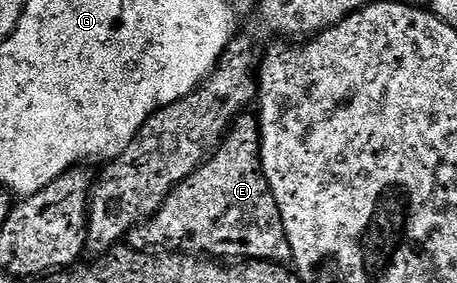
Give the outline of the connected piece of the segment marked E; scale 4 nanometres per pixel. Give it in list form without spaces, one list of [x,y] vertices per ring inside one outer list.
[[[253,118],[249,128],[241,132],[245,140],[222,140],[220,148],[200,164],[163,202],[158,212],[133,228],[127,237],[128,247],[142,250],[168,250],[170,252],[187,252],[194,256],[220,258],[225,262],[244,262],[247,260],[276,260],[285,262],[292,257],[293,251],[287,242],[283,230],[283,218],[275,202],[275,194],[263,174],[261,161],[261,121]]]

